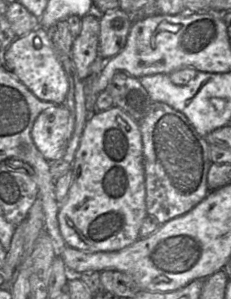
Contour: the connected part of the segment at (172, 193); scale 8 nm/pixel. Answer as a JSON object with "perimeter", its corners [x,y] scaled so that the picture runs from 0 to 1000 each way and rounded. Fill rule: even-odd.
{"perimeter":[[[658,341],[641,375],[619,391],[619,398],[602,408],[602,431],[610,445],[610,472],[615,472],[615,498],[619,498],[619,555],[628,579],[628,679],[632,679],[632,709],[636,719],[662,722],[680,732],[693,749],[719,746],[723,739],[797,719],[818,709],[831,696],[840,696],[857,679],[866,679],[905,645],[905,632],[896,622],[896,582],[900,569],[918,548],[905,532],[900,502],[905,482],[887,468],[883,458],[870,458],[810,398],[810,391],[749,365],[740,355],[723,351],[706,341]]]}

